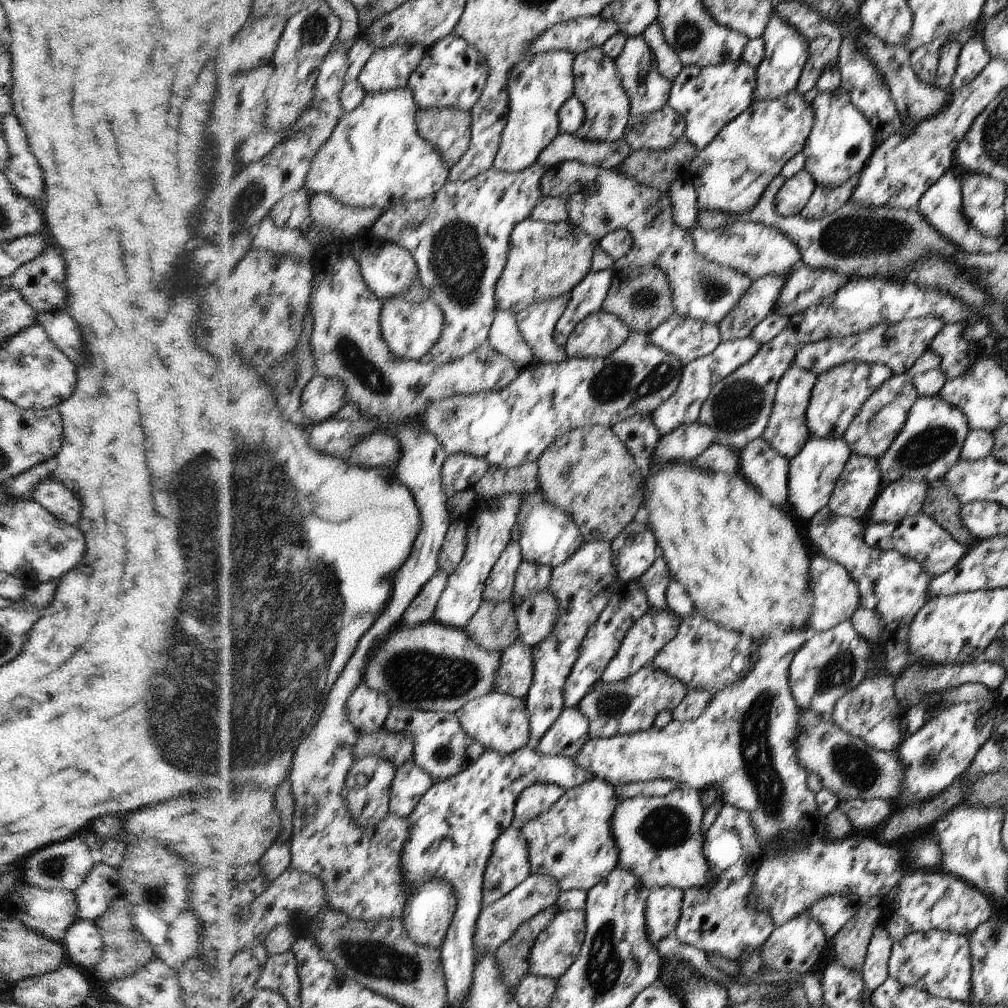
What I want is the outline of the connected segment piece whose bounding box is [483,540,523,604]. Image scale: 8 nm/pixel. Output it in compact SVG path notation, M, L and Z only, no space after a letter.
M511 540L504 548L503 554L499 556L490 578L486 580L483 602L494 602L494 604L510 602L514 595L515 575L518 574L522 561L519 541Z

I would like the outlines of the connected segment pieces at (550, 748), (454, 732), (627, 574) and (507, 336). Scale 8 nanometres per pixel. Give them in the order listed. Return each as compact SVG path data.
M579 707L565 708L556 723L552 724L551 730L533 747L545 755L574 759L589 739L588 732L588 720Z
M457 713L446 714L446 718L442 718L442 722L438 722L438 724L424 724L424 726L426 726L424 732L416 732L416 757L414 760L434 778L436 784L446 782L446 780L466 772L469 764L474 762L474 759L479 759L485 751L479 741L468 736L466 726L460 722Z
M642 508L618 538L612 540L614 564L623 584L636 582L660 555L655 533L644 520L646 514Z
M496 310L490 334L486 340L492 350L508 357L520 370L534 362L532 350L522 338L517 315L511 310Z

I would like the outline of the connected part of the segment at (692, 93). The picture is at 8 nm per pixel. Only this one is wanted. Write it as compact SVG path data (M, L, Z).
M741 58L706 68L685 66L676 76L667 103L683 117L683 138L692 144L697 152L704 150L724 126L738 115L743 115L756 102L757 72L754 66Z

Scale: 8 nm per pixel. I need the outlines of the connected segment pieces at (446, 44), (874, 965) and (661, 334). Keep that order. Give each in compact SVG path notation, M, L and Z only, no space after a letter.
M455 32L429 48L420 69L412 75L410 87L421 109L454 107L471 110L484 90L489 71L485 56Z
M884 920L874 928L871 942L868 944L866 960L861 968L865 988L872 992L889 978L888 962L893 942L884 930Z
M674 313L670 319L660 324L654 331L649 333L652 344L669 352L681 361L684 366L698 357L708 356L720 343L719 326L708 324L696 319L686 318Z

